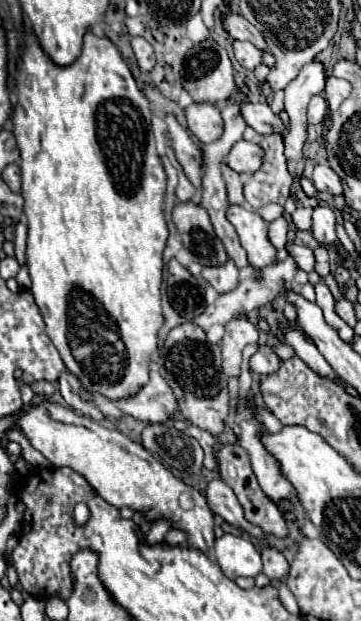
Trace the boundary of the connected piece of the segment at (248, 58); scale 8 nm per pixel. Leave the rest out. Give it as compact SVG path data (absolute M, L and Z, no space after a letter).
M234 40L232 48L234 48L234 56L236 56L236 60L238 60L246 70L254 70L254 68L262 62L262 54L260 54L260 50L254 48L254 44L250 44L250 42Z

